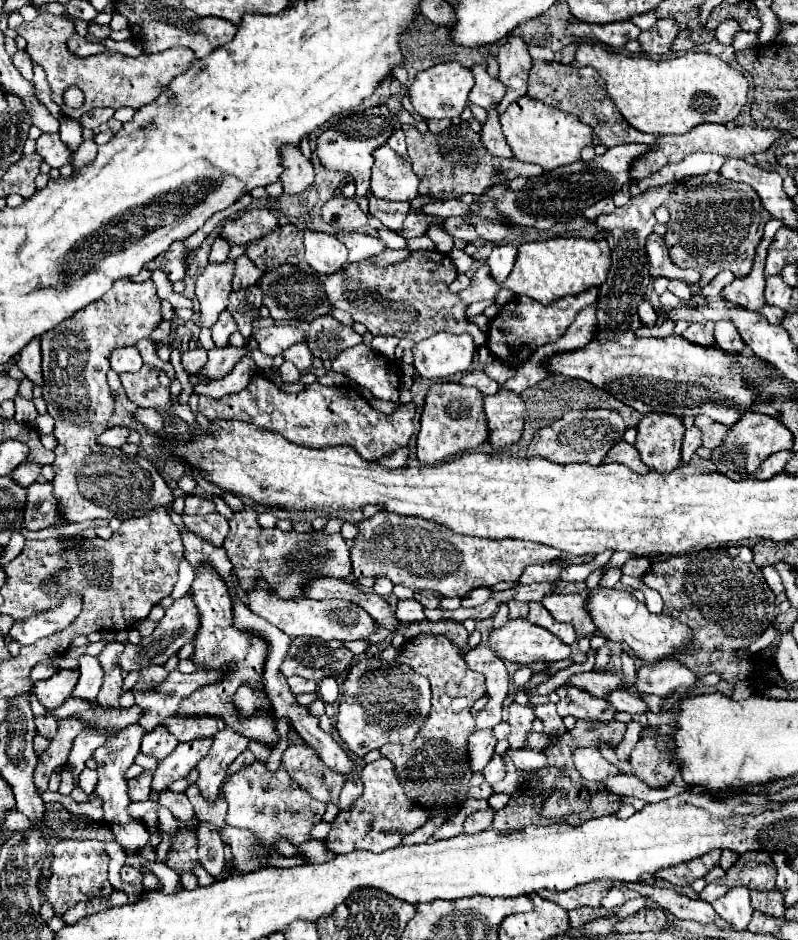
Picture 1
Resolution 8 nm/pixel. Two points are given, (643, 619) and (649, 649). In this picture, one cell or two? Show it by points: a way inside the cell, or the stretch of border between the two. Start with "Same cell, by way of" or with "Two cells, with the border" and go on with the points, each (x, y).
Same cell, by way of (653, 647)

